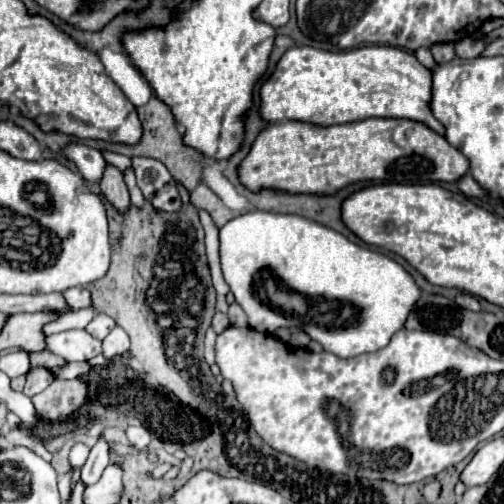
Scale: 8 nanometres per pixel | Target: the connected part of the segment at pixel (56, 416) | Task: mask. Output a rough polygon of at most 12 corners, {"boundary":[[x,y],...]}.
{"boundary":[[56,379],[32,403],[46,421],[64,421],[80,409],[84,381]]}

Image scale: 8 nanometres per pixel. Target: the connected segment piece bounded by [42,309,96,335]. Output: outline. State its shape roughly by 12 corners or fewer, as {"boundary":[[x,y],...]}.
{"boundary":[[80,309],[62,315],[42,327],[42,333],[84,329],[94,309]]}

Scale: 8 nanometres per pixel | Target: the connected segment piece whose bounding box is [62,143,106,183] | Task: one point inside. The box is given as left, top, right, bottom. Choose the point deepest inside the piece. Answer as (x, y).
(90, 162)

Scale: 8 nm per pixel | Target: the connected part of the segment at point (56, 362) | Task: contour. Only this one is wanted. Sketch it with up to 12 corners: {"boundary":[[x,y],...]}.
{"boundary":[[46,351],[28,353],[32,367],[56,367],[66,363]]}

